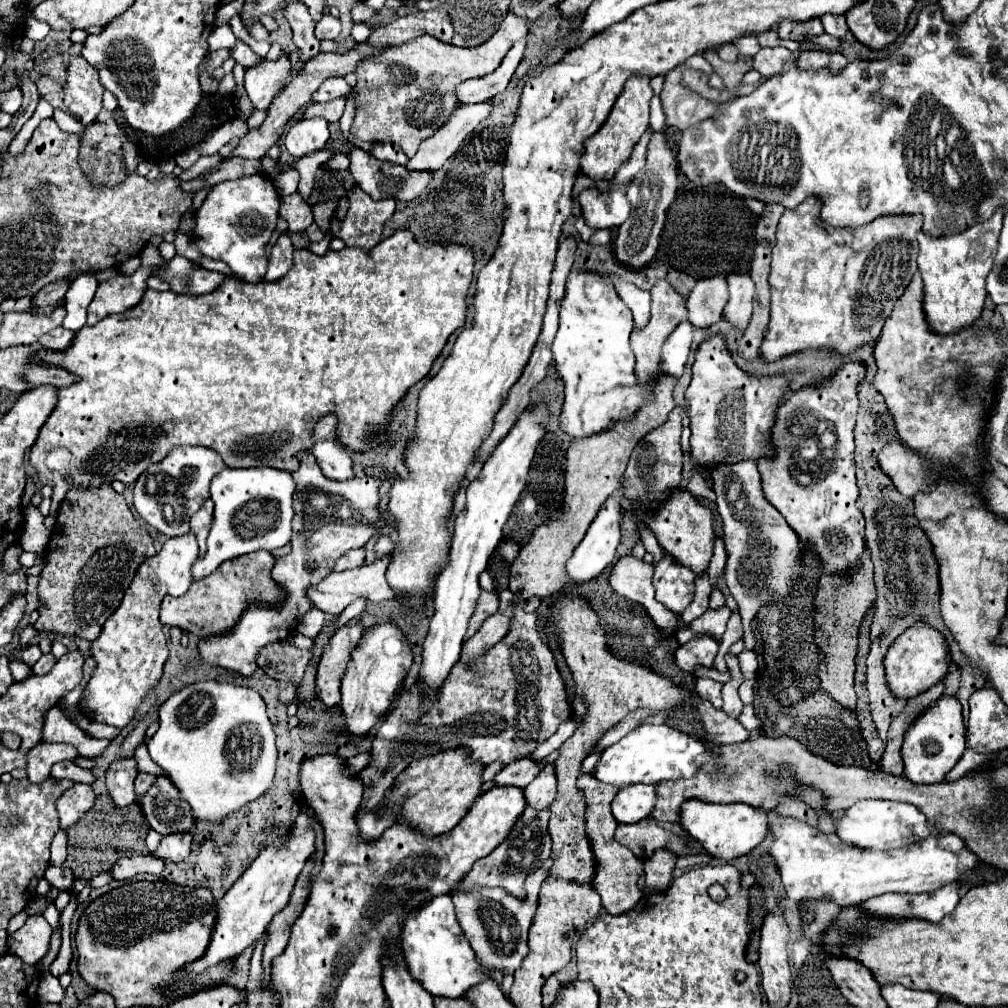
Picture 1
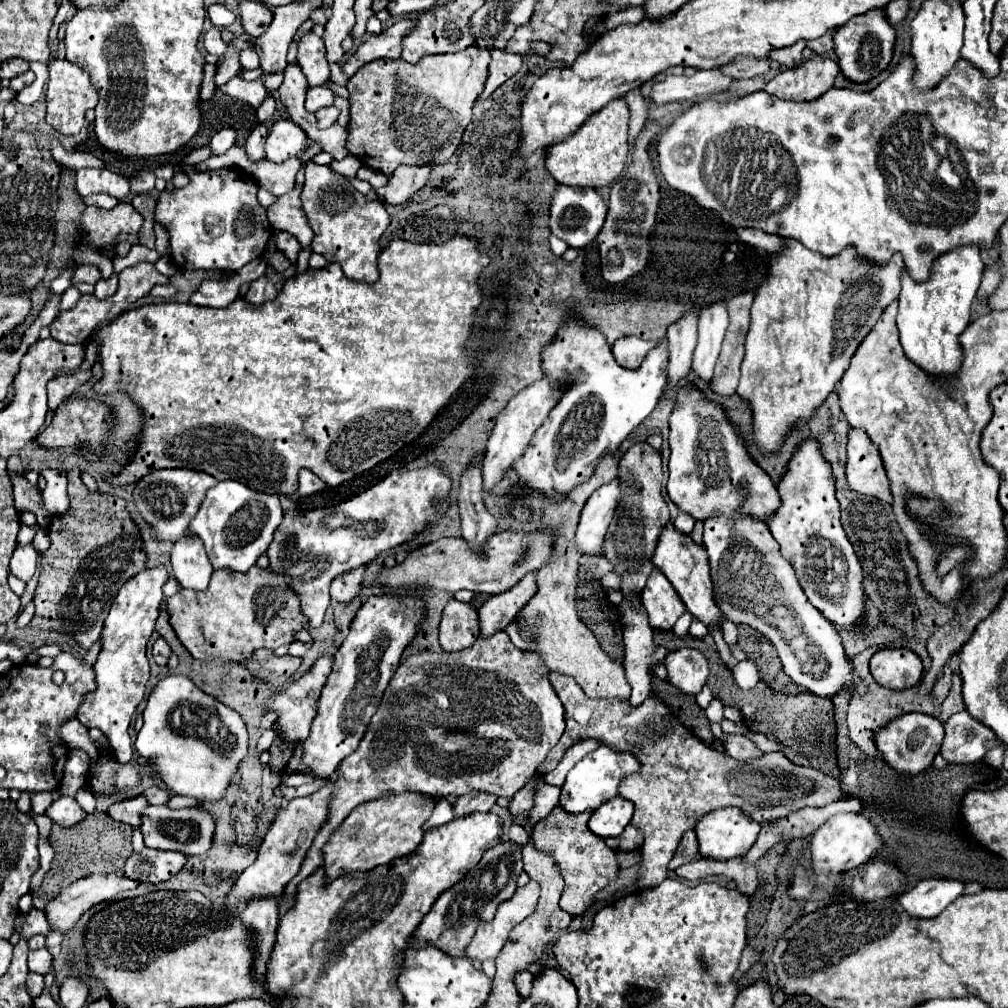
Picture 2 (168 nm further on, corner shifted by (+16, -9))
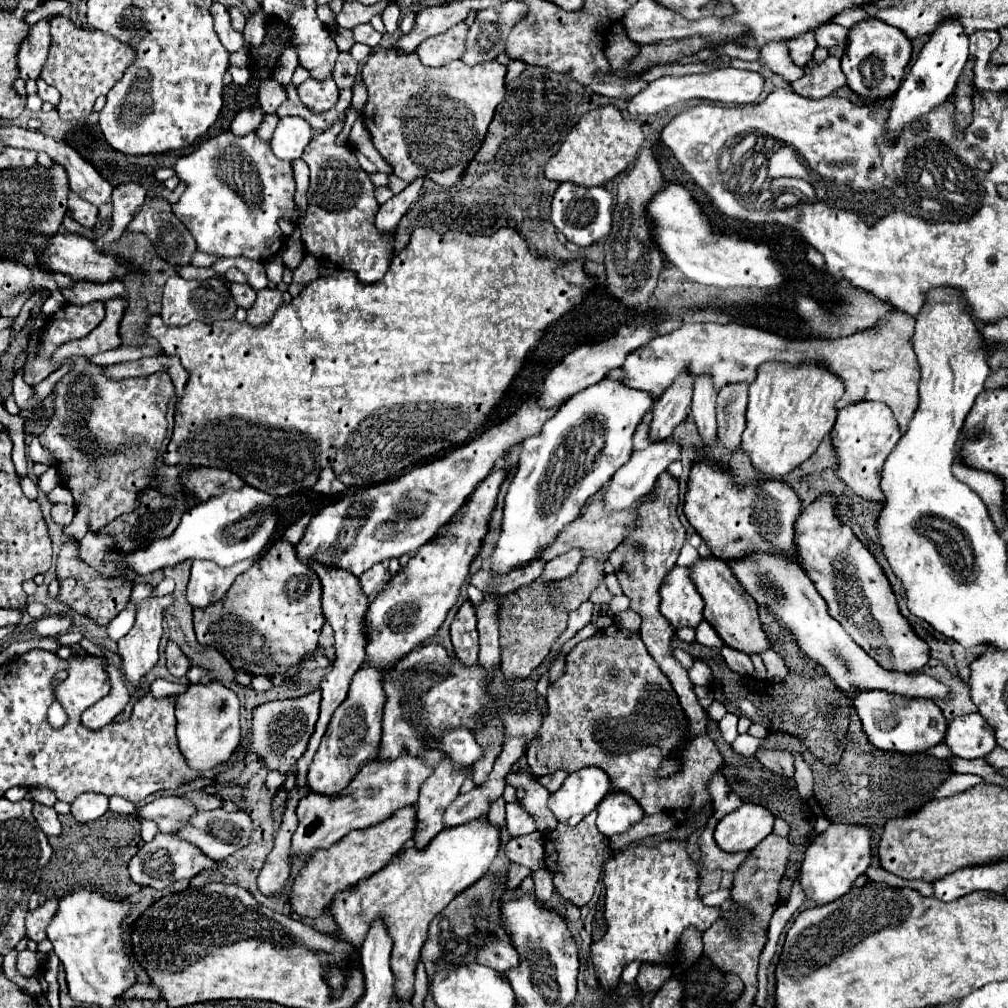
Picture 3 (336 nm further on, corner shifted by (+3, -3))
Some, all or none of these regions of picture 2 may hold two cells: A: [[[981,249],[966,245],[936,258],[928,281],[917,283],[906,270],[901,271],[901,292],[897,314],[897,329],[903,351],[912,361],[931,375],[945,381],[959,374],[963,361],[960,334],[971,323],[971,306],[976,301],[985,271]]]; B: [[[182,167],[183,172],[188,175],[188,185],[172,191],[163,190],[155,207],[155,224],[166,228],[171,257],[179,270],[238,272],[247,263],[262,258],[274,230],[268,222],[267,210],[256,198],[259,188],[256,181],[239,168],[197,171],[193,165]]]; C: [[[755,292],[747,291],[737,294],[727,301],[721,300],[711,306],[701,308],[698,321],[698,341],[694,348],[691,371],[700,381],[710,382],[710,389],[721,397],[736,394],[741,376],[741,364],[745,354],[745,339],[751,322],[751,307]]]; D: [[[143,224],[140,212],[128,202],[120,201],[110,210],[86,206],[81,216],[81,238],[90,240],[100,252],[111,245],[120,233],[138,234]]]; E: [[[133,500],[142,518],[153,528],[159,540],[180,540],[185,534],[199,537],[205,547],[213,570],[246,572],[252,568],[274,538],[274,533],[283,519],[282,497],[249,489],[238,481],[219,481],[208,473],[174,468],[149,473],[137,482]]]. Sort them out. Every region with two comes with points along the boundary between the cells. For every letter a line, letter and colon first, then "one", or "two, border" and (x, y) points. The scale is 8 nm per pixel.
A: one
B: one
C: two, border (726, 301), (728, 323), (717, 361), (713, 366), (710, 381)
D: one
E: two, border (219, 482), (204, 494), (203, 500), (187, 525), (186, 532)

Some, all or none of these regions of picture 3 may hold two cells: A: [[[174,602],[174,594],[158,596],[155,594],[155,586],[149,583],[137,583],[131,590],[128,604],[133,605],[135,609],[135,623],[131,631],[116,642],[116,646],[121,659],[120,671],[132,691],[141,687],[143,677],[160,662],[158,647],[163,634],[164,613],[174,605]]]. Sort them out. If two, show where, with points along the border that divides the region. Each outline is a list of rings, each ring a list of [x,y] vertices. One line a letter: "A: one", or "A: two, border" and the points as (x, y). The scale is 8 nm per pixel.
A: one

